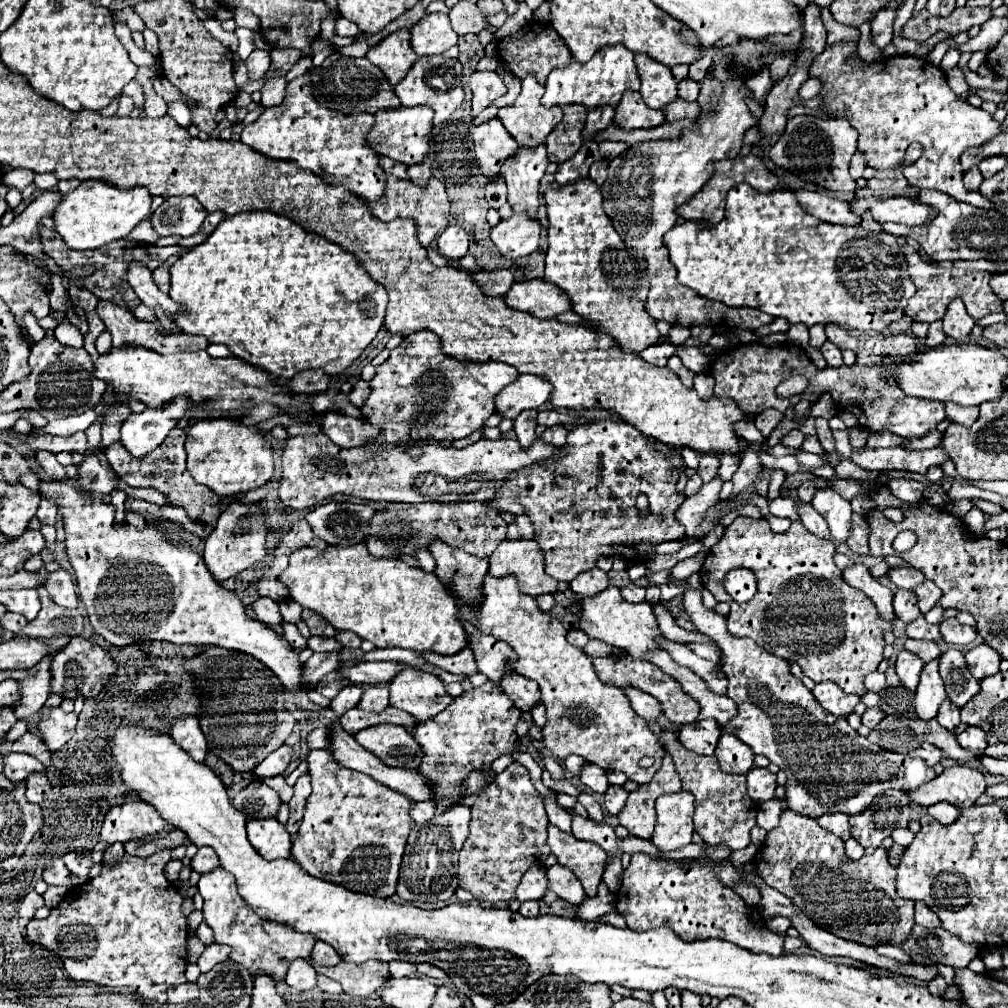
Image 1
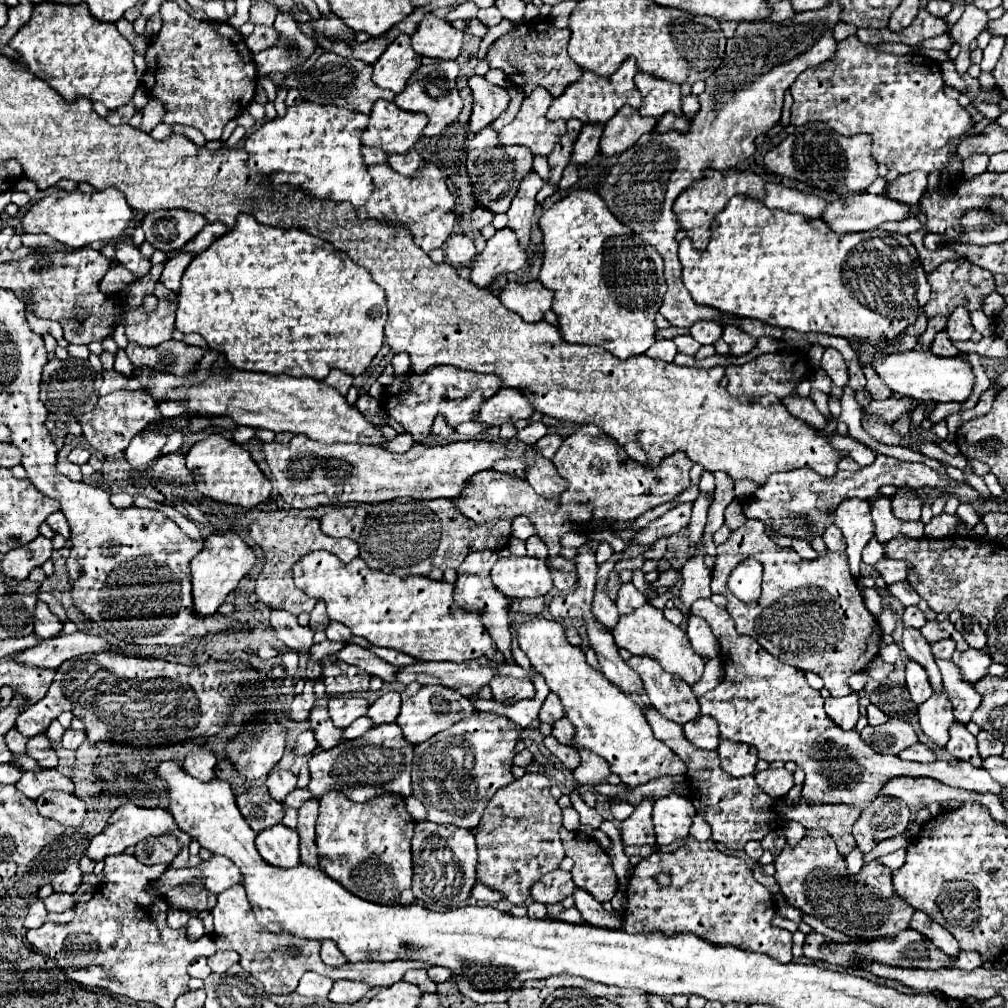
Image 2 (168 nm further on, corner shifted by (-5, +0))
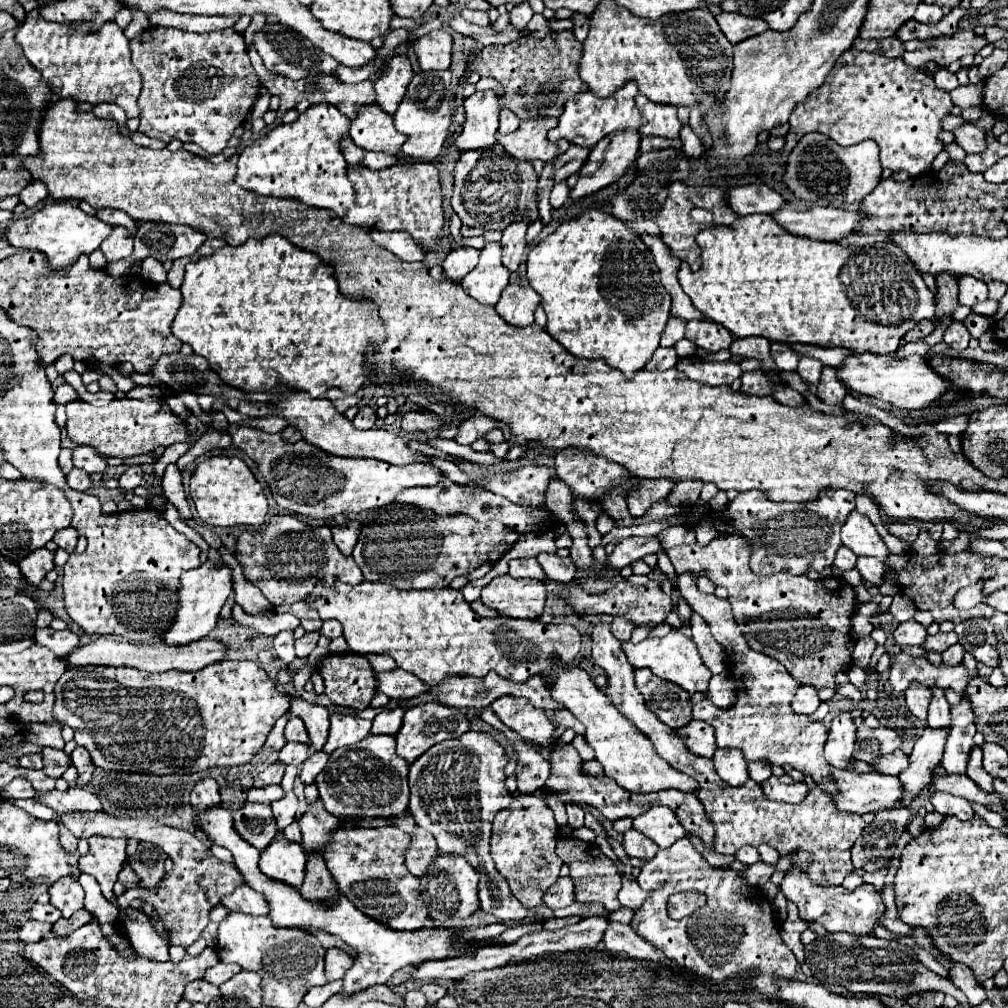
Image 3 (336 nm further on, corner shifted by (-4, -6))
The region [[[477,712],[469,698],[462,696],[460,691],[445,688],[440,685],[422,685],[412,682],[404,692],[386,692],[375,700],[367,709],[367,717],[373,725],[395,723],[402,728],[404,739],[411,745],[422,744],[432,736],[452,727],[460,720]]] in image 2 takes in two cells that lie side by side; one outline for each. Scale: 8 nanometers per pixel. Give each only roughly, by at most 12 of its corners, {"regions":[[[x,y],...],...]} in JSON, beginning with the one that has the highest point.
{"regions":[[[412,682],[395,724],[422,744],[477,712],[460,691]],[[386,692],[367,709],[373,725],[395,723],[401,694]]]}

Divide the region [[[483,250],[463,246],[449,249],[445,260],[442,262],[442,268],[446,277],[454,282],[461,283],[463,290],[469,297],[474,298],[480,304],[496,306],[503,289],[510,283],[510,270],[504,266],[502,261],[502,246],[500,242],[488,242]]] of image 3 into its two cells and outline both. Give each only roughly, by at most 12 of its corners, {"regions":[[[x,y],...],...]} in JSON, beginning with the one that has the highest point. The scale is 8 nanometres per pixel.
{"regions":[[[500,242],[480,250],[460,283],[469,297],[494,307],[510,283]],[[469,246],[449,249],[442,268],[461,282],[477,266],[480,251]]]}

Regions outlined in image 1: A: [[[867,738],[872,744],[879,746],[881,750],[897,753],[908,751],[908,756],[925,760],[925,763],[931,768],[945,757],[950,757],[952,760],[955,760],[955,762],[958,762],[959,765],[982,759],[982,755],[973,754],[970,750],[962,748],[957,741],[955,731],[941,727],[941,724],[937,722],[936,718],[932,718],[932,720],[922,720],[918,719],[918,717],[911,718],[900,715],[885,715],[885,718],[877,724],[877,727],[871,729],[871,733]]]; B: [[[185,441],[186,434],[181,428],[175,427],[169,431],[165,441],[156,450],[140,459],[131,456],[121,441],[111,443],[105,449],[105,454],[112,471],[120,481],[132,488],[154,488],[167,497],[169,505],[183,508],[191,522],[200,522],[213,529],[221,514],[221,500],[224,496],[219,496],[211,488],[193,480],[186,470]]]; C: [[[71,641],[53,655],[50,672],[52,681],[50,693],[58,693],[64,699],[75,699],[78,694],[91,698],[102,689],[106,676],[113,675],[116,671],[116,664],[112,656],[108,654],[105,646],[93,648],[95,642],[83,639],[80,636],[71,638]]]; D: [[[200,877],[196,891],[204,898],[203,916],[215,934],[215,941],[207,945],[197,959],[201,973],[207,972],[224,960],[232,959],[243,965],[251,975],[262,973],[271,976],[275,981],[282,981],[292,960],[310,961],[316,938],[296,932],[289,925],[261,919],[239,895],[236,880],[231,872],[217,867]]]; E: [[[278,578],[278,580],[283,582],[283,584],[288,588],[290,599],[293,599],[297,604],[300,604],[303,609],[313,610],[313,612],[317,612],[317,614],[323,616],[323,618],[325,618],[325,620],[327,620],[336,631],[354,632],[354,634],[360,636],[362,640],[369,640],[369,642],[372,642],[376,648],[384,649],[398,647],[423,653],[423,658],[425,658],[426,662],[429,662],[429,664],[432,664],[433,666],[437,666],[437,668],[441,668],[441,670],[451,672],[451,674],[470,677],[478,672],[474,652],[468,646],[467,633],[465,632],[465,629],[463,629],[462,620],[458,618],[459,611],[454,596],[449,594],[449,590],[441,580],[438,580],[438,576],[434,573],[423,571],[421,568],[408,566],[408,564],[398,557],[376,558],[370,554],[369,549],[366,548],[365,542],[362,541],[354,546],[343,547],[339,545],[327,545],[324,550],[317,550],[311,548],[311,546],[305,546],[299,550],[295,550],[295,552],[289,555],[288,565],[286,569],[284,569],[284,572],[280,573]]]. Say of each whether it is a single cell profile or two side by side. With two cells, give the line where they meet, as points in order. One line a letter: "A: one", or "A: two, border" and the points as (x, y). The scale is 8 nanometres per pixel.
A: two, border (908, 751), (926, 741), (936, 745), (945, 756)
B: one
C: one
D: two, border (214, 942), (225, 943), (230, 948), (230, 958)
E: two, border (467, 646), (452, 654), (441, 654), (429, 650), (422, 652)

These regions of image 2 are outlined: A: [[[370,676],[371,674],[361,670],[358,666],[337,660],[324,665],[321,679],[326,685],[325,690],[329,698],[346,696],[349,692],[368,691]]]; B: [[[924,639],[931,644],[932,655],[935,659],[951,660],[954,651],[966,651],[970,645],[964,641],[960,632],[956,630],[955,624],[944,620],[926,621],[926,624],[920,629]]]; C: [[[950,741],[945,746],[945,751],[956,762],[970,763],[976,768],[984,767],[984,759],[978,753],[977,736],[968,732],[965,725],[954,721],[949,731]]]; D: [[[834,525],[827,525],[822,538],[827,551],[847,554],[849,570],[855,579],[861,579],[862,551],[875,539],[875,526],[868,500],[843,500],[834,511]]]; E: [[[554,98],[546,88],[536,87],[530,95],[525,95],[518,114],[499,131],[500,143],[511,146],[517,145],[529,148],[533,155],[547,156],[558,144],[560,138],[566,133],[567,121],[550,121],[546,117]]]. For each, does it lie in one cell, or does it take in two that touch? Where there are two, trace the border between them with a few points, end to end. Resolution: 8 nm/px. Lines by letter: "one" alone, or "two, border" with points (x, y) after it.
A: one
B: two, border (931, 644), (940, 639), (949, 638), (956, 645), (957, 650)
C: one
D: two, border (834, 525), (841, 532), (842, 538), (845, 541), (845, 552)
E: one

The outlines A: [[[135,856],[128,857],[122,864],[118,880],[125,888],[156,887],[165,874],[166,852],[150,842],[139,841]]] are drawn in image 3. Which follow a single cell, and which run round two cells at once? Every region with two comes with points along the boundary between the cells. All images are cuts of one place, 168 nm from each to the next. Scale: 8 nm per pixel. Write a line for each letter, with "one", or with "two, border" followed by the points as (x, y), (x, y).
A: two, border (126, 860), (140, 880), (140, 886)

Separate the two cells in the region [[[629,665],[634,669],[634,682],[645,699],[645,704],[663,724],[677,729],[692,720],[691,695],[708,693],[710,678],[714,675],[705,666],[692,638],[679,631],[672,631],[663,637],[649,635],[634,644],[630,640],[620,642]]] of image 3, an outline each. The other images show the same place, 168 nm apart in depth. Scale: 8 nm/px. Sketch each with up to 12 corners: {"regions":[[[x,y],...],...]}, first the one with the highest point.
{"regions":[[[679,631],[620,645],[633,669],[649,668],[691,695],[714,675]],[[649,668],[634,669],[645,704],[677,729],[692,720],[691,694]]]}

